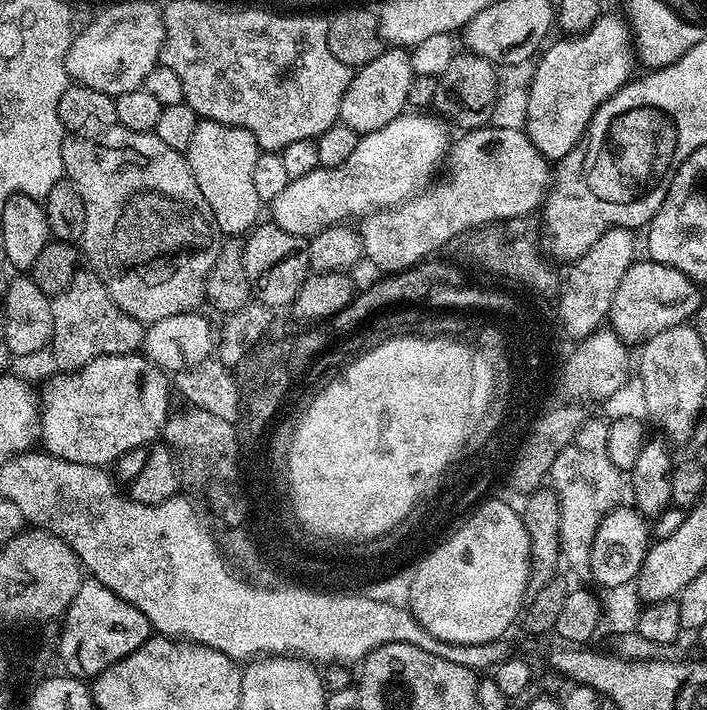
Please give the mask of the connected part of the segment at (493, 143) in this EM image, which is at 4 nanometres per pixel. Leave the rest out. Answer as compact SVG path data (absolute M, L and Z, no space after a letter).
M492 127L465 131L461 135L464 137L451 145L452 177L445 184L429 187L419 198L363 221L365 255L381 268L381 273L412 268L439 253L436 251L443 244L450 243L463 232L471 233L486 224L513 220L516 216L527 217L543 205L554 184L553 165L519 127Z

